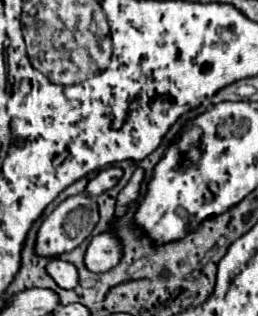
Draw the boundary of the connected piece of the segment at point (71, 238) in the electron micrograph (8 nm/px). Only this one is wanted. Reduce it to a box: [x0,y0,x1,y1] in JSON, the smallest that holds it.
[34,194,98,258]

